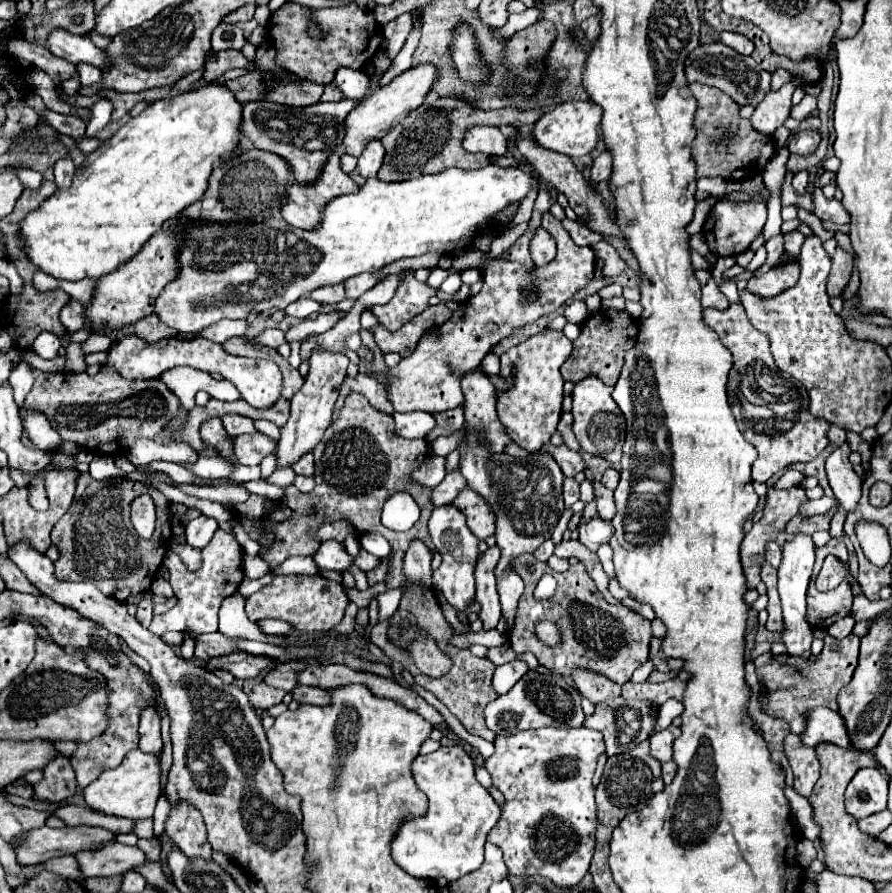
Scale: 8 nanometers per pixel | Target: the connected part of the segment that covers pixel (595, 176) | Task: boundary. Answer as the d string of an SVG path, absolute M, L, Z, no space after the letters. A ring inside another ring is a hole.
M602 151L602 153L594 159L594 163L592 163L592 167L590 167L588 183L594 187L596 183L608 179L610 173L612 173L612 157L610 157L608 151Z

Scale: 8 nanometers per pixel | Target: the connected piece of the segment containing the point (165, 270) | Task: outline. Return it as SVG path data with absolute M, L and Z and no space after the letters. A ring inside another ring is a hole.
M160 229L146 241L146 245L140 249L138 255L134 255L126 265L120 265L114 273L108 273L106 277L100 277L96 281L94 293L90 303L84 307L84 317L86 317L86 327L92 333L104 333L104 331L114 331L122 329L128 325L134 325L142 317L150 315L154 311L154 299L162 291L162 287L168 281L174 281L178 275L178 237L170 233L168 229Z

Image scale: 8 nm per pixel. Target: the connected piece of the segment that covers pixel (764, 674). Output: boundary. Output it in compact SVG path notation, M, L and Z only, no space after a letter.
M830 635L824 637L824 649L818 657L810 657L808 661L792 655L772 655L764 653L754 659L756 675L760 687L764 687L764 697L766 703L760 701L760 709L776 719L784 719L790 725L790 733L802 733L804 729L804 713L806 709L814 707L828 707L828 709L838 709L836 695L838 691L850 683L852 673L858 665L858 647L860 639L856 635L848 635L844 639L834 639Z

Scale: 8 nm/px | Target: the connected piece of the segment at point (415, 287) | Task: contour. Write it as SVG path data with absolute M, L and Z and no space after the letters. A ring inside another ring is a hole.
M404 271L402 275L404 281L398 287L394 299L386 305L372 307L372 313L378 317L378 321L390 331L398 331L406 321L422 313L428 307L428 299L436 295L436 289L416 281L412 271Z

